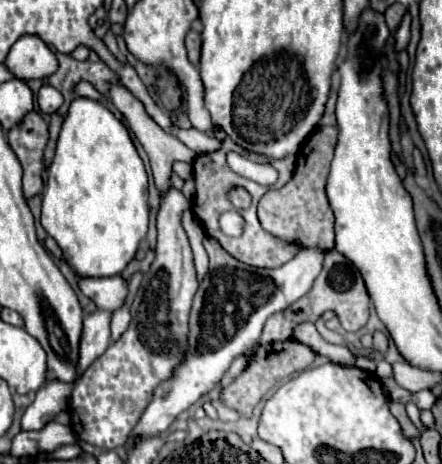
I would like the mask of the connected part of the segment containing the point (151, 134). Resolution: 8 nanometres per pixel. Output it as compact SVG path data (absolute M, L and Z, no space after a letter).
M112 85L110 89L110 99L114 103L114 107L122 113L122 117L126 119L128 123L128 129L136 135L136 139L142 143L144 151L148 153L150 157L150 165L152 165L152 175L154 175L154 185L158 189L160 195L164 195L168 189L170 189L170 173L172 173L172 163L174 161L184 161L184 163L194 163L194 157L196 153L192 149L188 149L184 143L180 143L176 137L164 133L152 119L148 119L146 111L144 111L144 105L122 85Z

